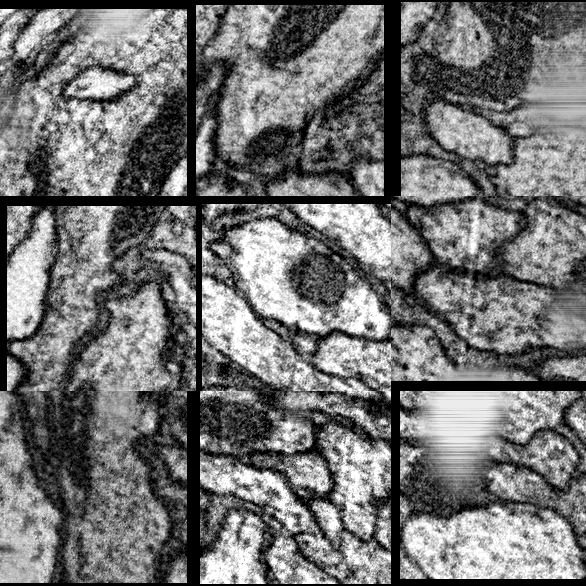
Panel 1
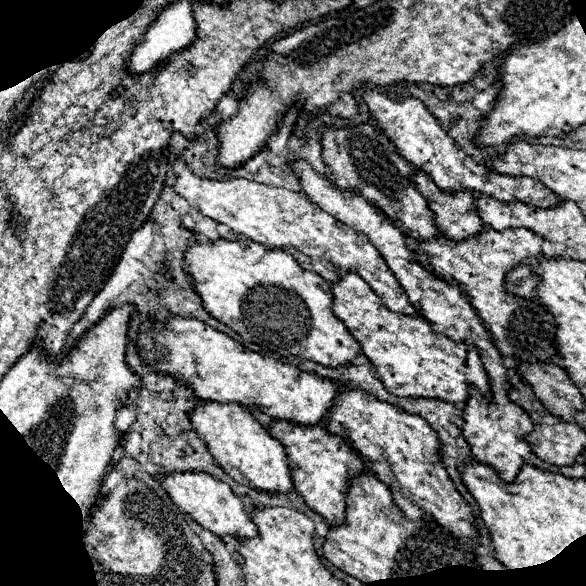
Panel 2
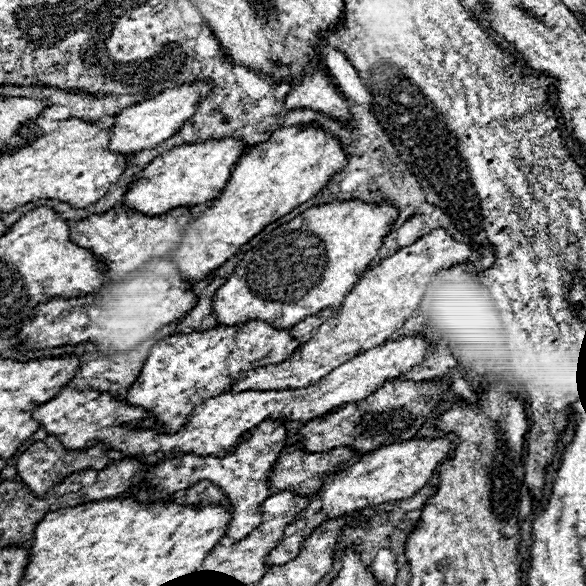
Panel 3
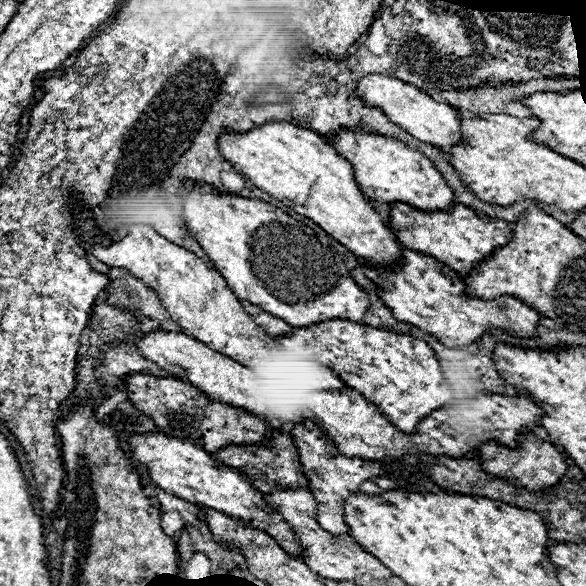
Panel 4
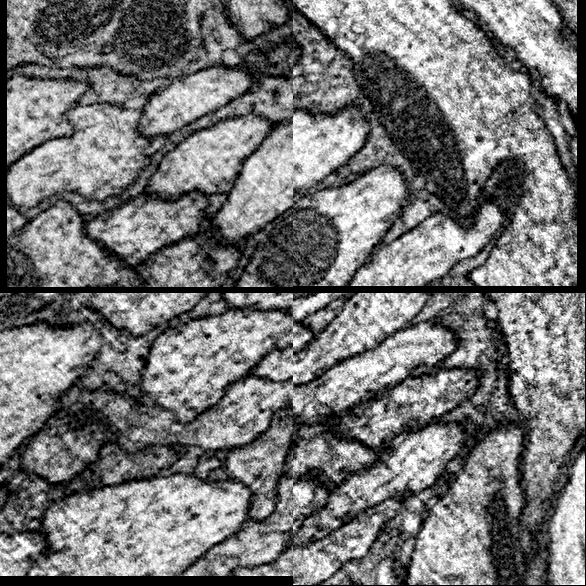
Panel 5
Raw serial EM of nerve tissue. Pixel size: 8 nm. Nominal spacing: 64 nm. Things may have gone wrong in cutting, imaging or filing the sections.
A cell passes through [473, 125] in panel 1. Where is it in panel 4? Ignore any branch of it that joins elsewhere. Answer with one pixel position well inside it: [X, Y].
[437, 124]

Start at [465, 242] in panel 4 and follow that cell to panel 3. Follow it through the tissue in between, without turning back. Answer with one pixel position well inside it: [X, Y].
[121, 239]

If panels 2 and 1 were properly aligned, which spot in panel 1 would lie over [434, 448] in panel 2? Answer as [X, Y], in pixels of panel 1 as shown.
[494, 341]

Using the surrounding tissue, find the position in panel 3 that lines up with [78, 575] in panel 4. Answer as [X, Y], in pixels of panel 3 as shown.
[507, 575]

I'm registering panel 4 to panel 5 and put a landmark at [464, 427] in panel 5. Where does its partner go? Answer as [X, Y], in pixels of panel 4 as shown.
[119, 429]

